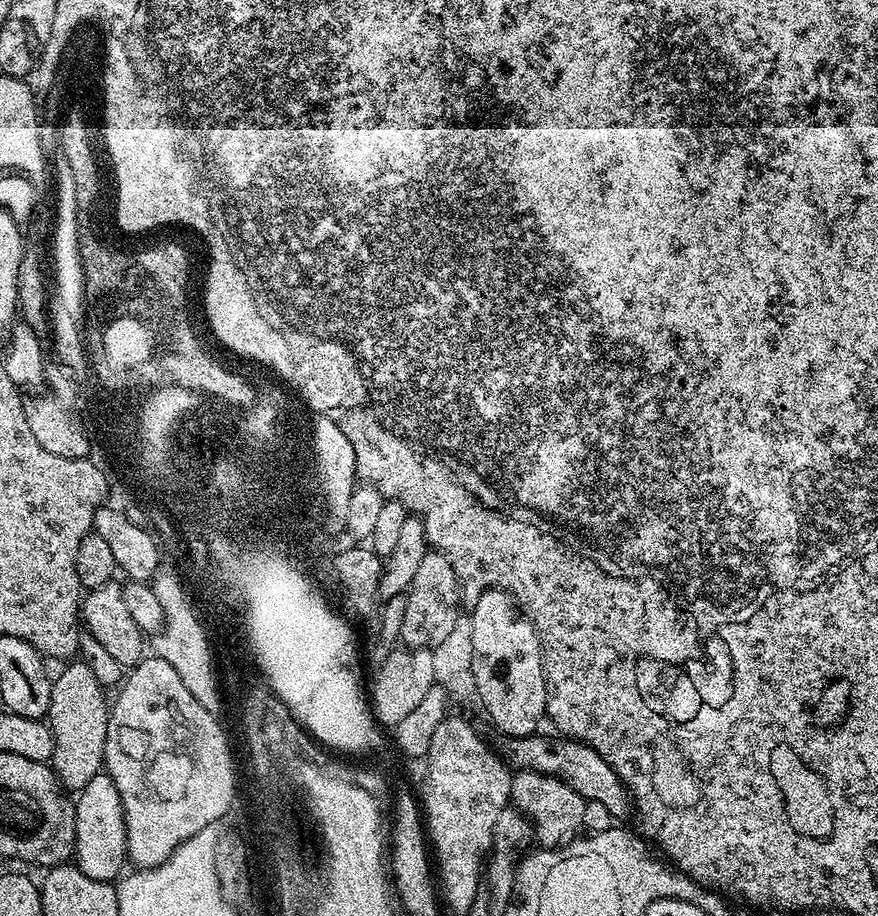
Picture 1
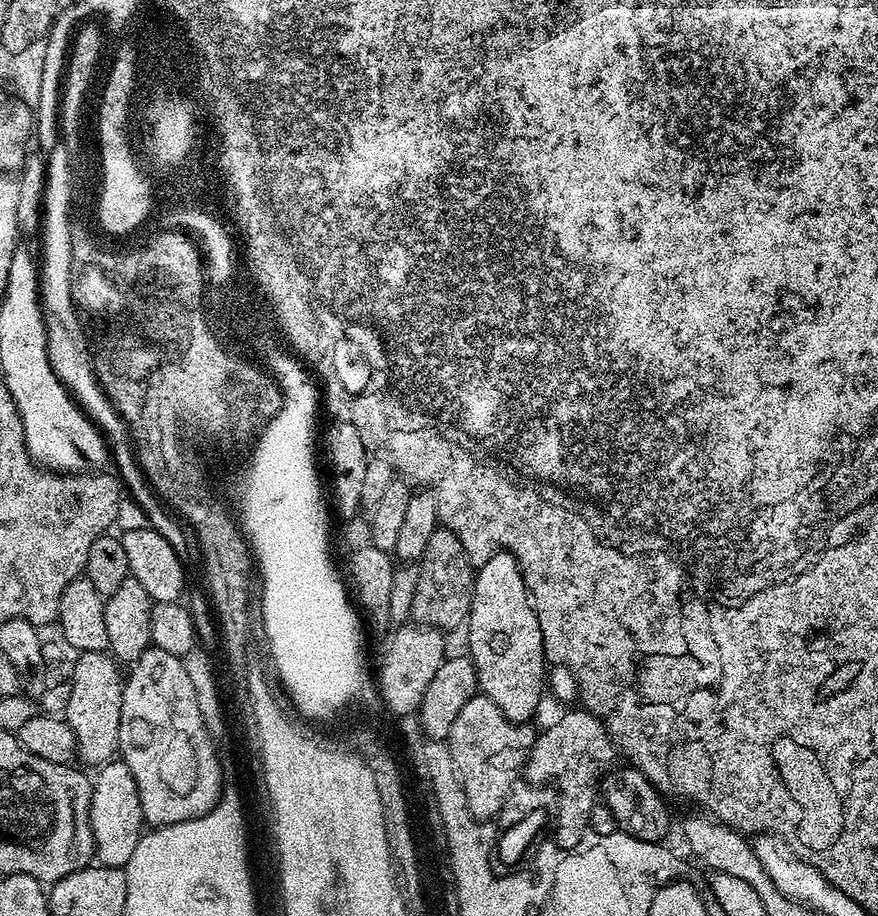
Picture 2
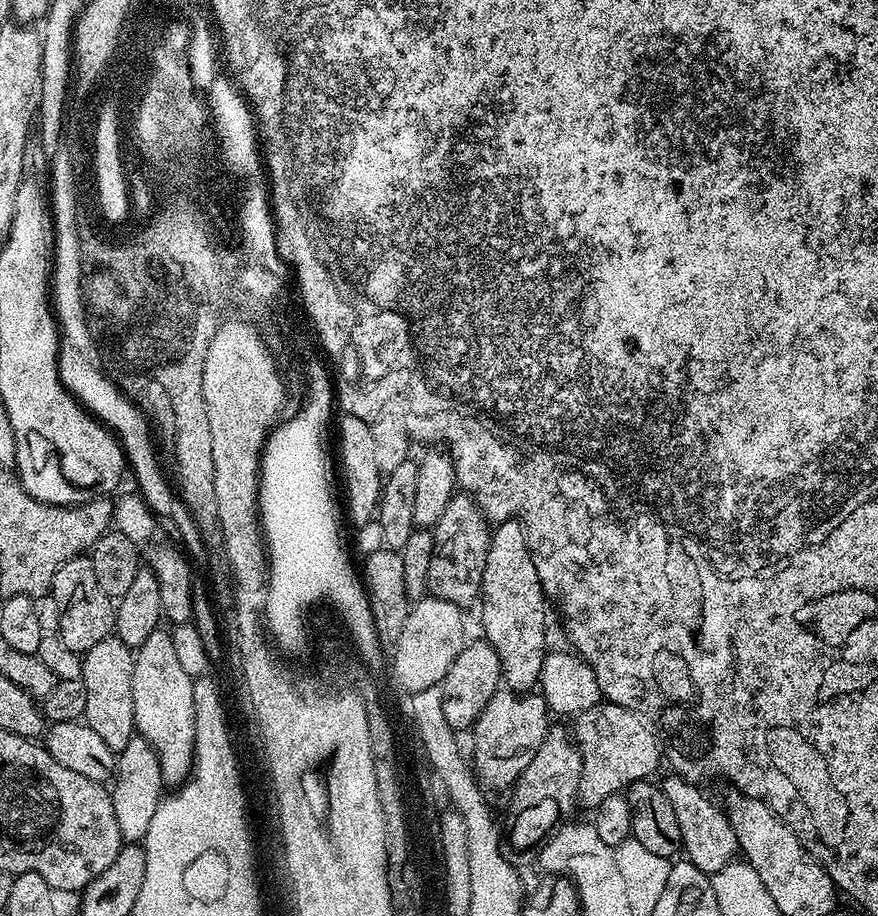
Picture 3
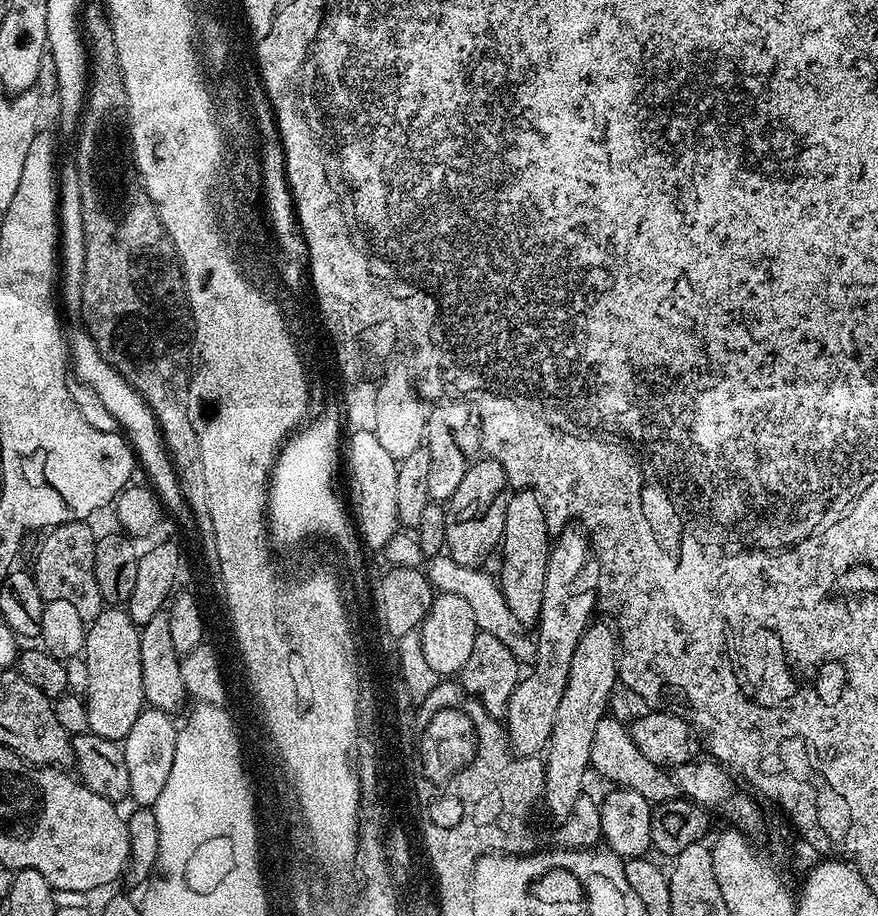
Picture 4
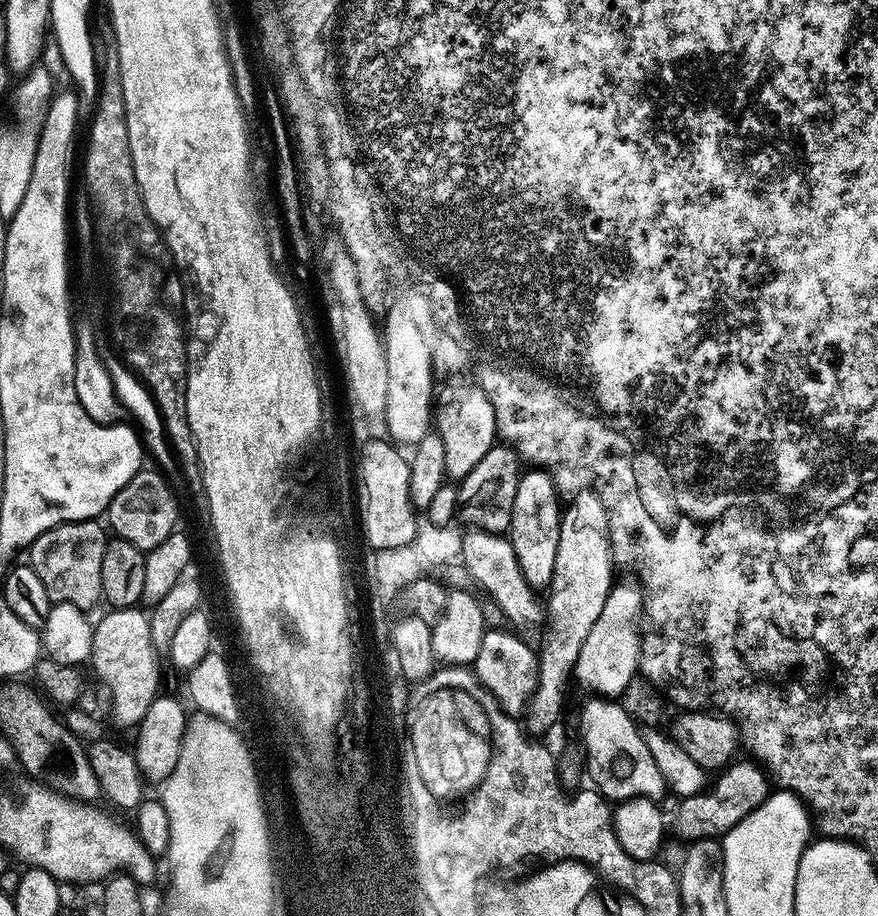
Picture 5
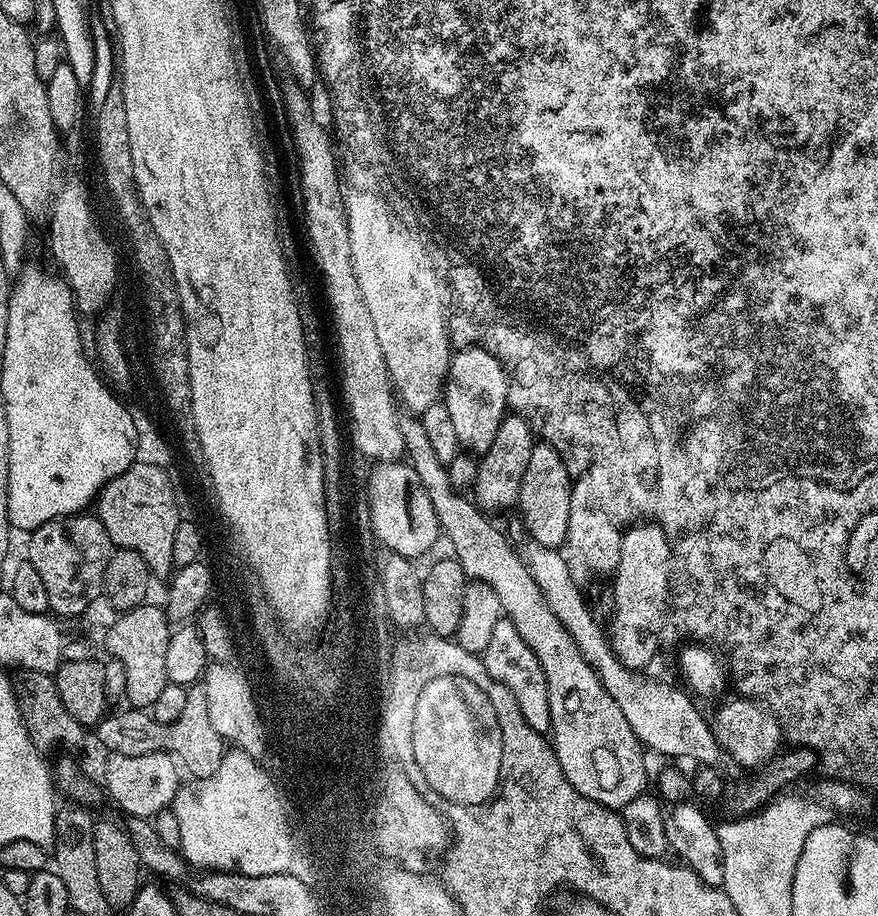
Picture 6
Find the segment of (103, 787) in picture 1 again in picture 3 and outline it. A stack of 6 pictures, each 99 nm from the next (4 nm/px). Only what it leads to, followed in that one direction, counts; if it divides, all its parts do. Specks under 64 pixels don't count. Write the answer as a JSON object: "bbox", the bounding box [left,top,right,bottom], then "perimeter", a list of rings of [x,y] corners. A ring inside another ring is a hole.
{"bbox":[110,735,165,841],"perimeter":[[[133,735],[132,741],[118,753],[114,779],[110,784],[110,795],[114,806],[114,818],[118,818],[121,841],[143,841],[146,830],[150,830],[150,818],[158,810],[162,799],[160,788],[165,785],[156,752],[139,736]]]}

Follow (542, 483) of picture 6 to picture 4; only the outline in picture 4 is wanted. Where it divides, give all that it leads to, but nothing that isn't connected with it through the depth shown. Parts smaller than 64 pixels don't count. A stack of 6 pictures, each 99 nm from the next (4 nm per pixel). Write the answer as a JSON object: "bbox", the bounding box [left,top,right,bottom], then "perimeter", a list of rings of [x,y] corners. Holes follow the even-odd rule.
{"bbox":[498,490,550,624],"perimeter":[[[516,490],[507,497],[504,505],[504,557],[500,560],[498,581],[506,605],[513,611],[514,618],[521,624],[539,621],[542,606],[542,586],[546,582],[548,554],[550,551],[550,529],[544,519],[545,505],[541,497],[531,490]]]}

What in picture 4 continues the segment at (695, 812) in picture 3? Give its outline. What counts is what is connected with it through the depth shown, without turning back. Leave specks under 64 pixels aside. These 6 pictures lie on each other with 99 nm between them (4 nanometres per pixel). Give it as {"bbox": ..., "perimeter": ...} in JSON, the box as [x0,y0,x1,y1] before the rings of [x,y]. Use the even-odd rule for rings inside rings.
{"bbox":[591,714,678,806],"perimeter":[[[612,714],[604,715],[594,730],[591,767],[598,775],[605,776],[610,782],[609,785],[637,791],[653,806],[677,799],[678,789],[675,779],[669,773],[667,776],[664,773],[667,771],[661,765],[650,762],[650,758],[646,758],[646,754],[638,750],[626,724],[615,720]]]}

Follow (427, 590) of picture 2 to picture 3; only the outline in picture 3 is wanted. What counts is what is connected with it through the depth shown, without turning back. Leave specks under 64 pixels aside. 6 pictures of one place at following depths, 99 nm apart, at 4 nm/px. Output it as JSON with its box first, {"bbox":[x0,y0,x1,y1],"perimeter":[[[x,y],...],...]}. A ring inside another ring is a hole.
{"bbox":[428,494,492,610],"perimeter":[[[453,494],[431,534],[434,538],[428,579],[431,595],[454,602],[461,610],[472,607],[482,596],[482,574],[486,570],[486,554],[492,541],[490,522],[471,496]]]}

